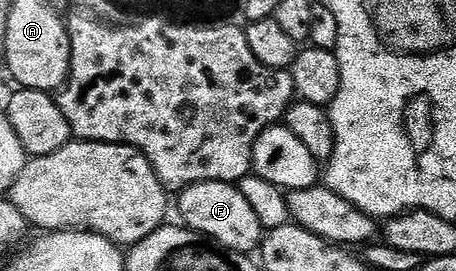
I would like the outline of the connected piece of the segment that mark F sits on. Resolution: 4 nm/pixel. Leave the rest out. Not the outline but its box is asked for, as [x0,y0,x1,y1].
[177,181,264,253]

